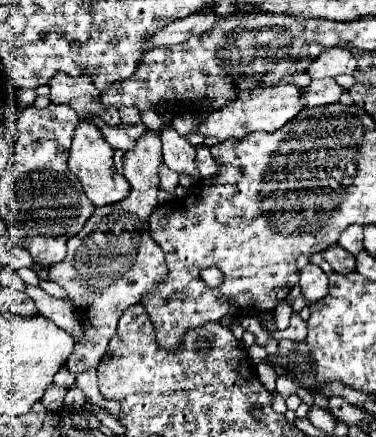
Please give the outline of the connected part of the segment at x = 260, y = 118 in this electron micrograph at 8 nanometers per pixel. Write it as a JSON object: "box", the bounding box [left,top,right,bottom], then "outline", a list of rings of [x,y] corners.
{"box":[198,84,306,140],"outline":[[[278,84],[278,86],[268,86],[268,88],[254,88],[252,92],[240,92],[234,100],[226,102],[220,110],[212,112],[200,126],[198,126],[198,134],[204,134],[208,138],[216,138],[216,140],[226,140],[230,138],[244,138],[250,132],[274,132],[278,128],[282,128],[286,122],[290,122],[306,104],[300,100],[304,88],[292,86],[292,84]]]}

